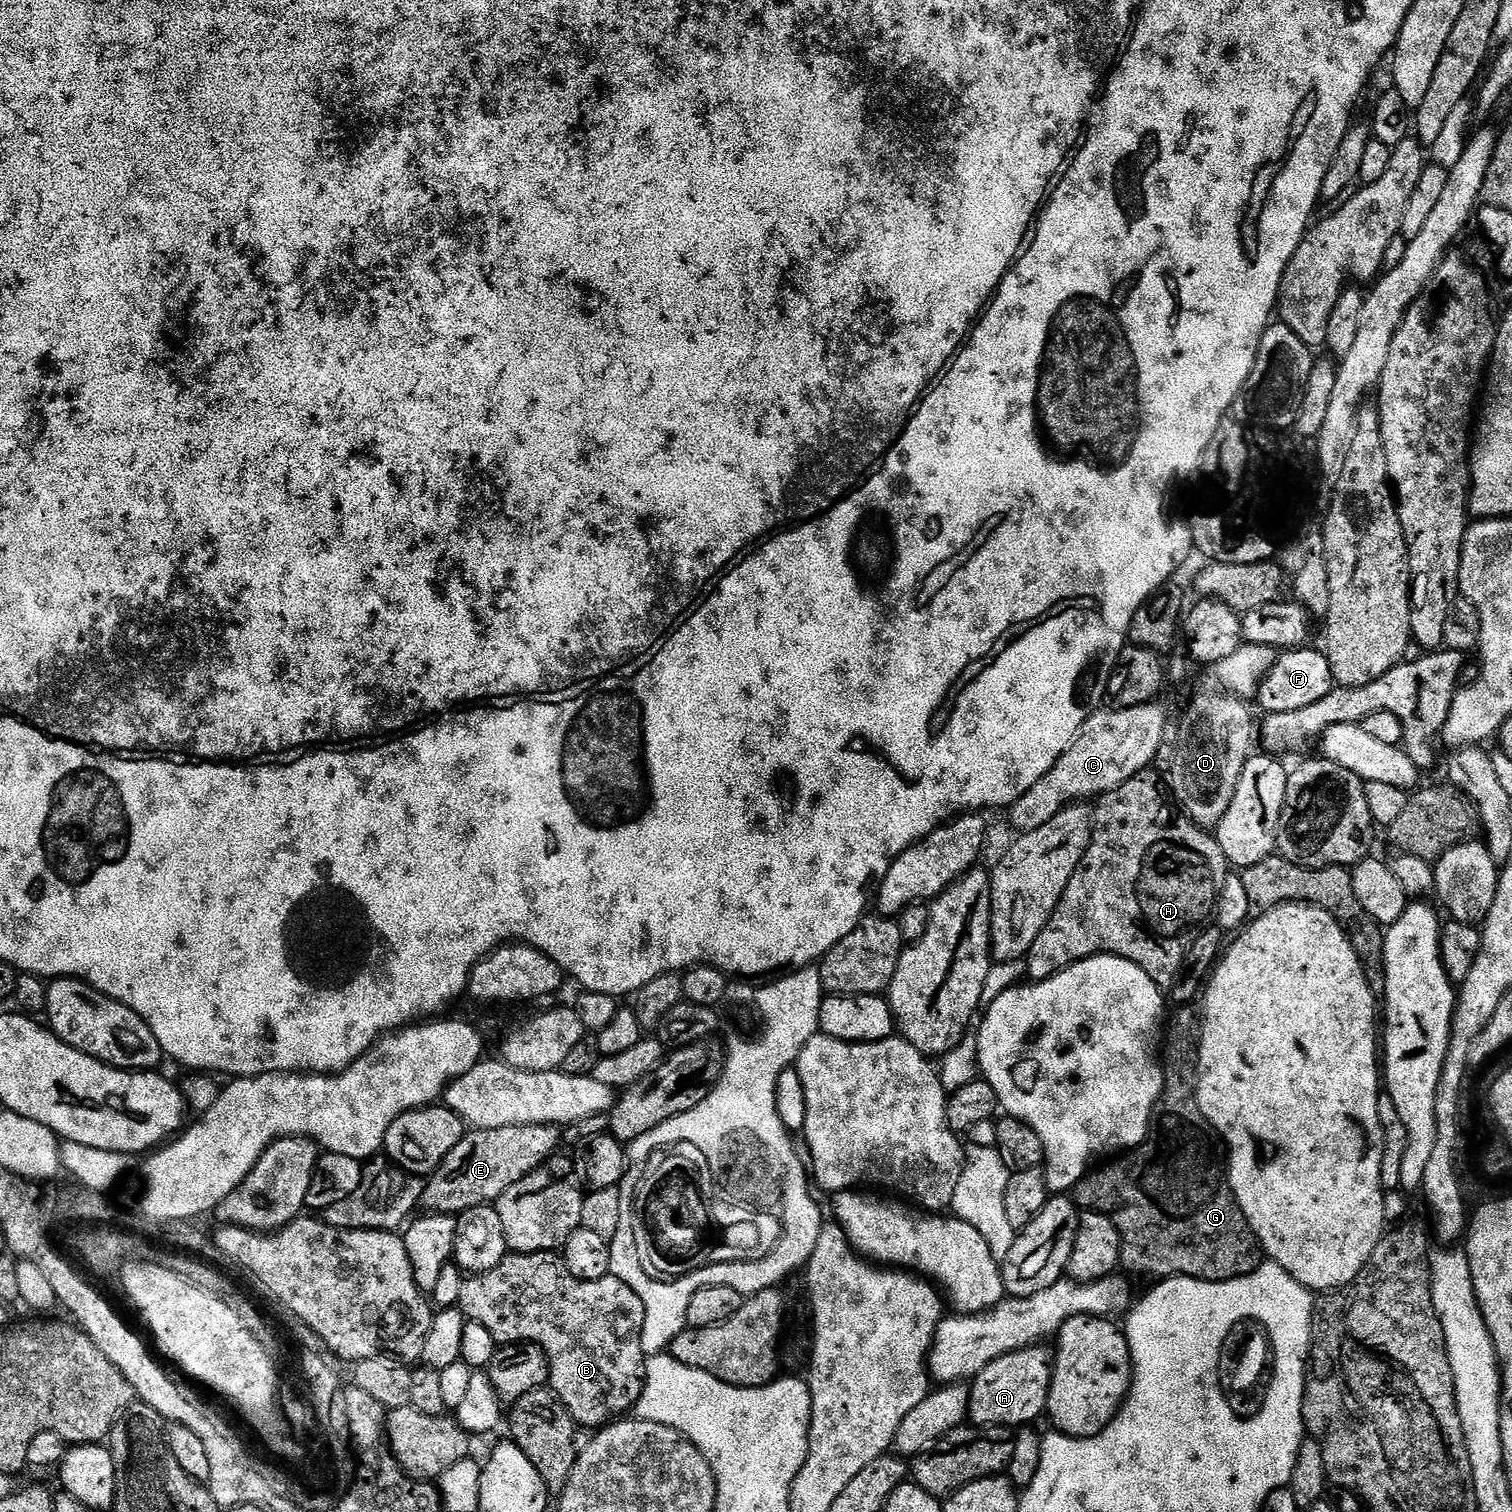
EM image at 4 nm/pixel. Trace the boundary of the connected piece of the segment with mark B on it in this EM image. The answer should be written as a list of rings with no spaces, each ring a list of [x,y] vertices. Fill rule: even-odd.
[[[513,1252],[498,1262],[494,1270],[464,1279],[458,1307],[468,1320],[482,1322],[494,1334],[497,1345],[537,1344],[540,1347],[537,1349],[548,1359],[550,1388],[564,1403],[563,1411],[570,1413],[581,1429],[599,1429],[631,1413],[639,1402],[647,1378],[646,1357],[640,1341],[646,1310],[642,1298],[626,1282],[610,1274],[597,1280],[575,1280],[565,1273],[556,1252]]]

